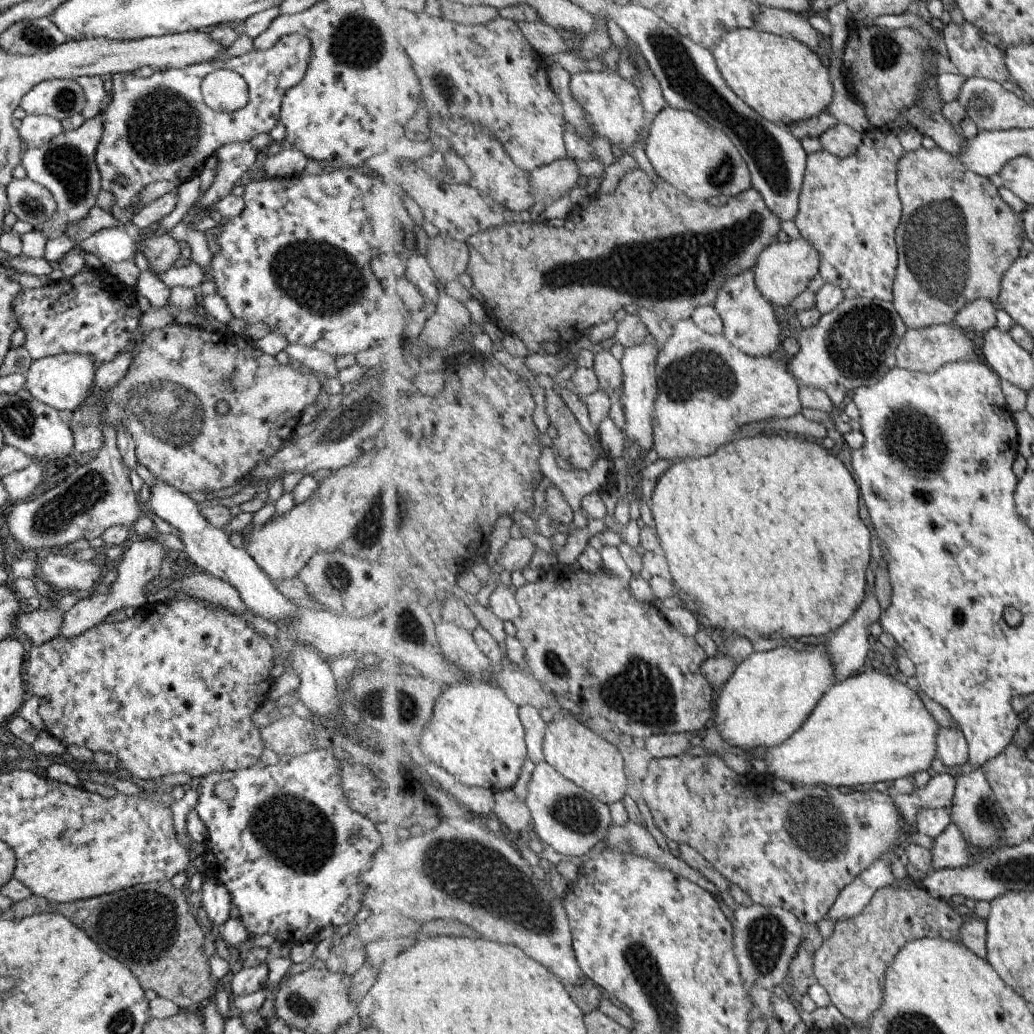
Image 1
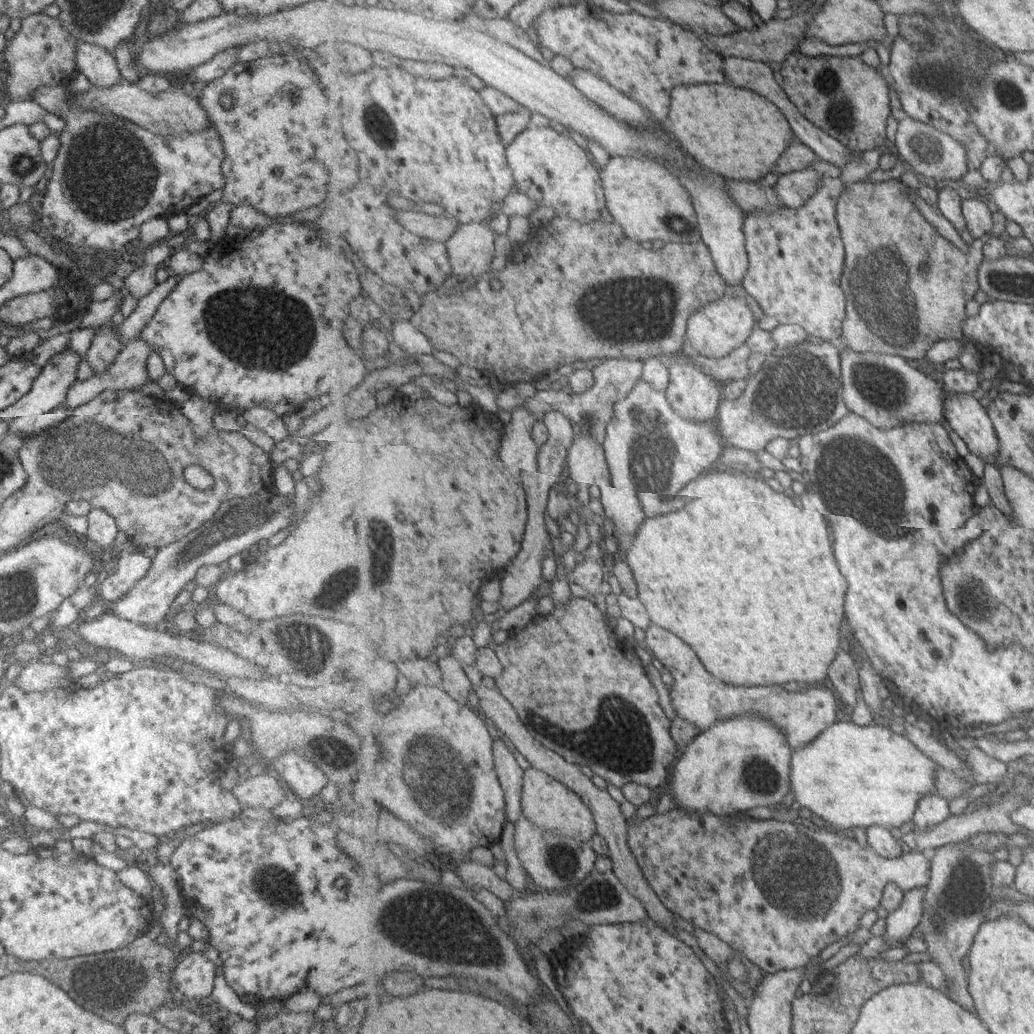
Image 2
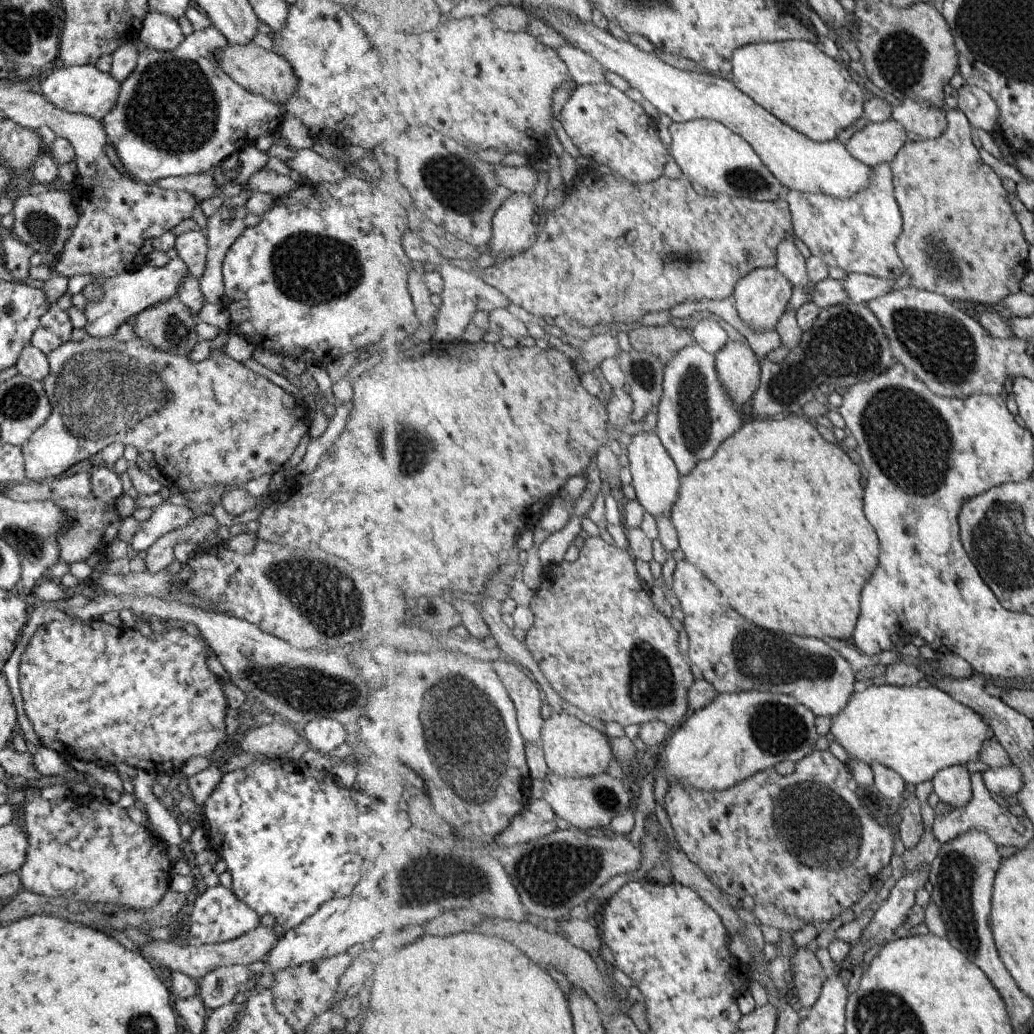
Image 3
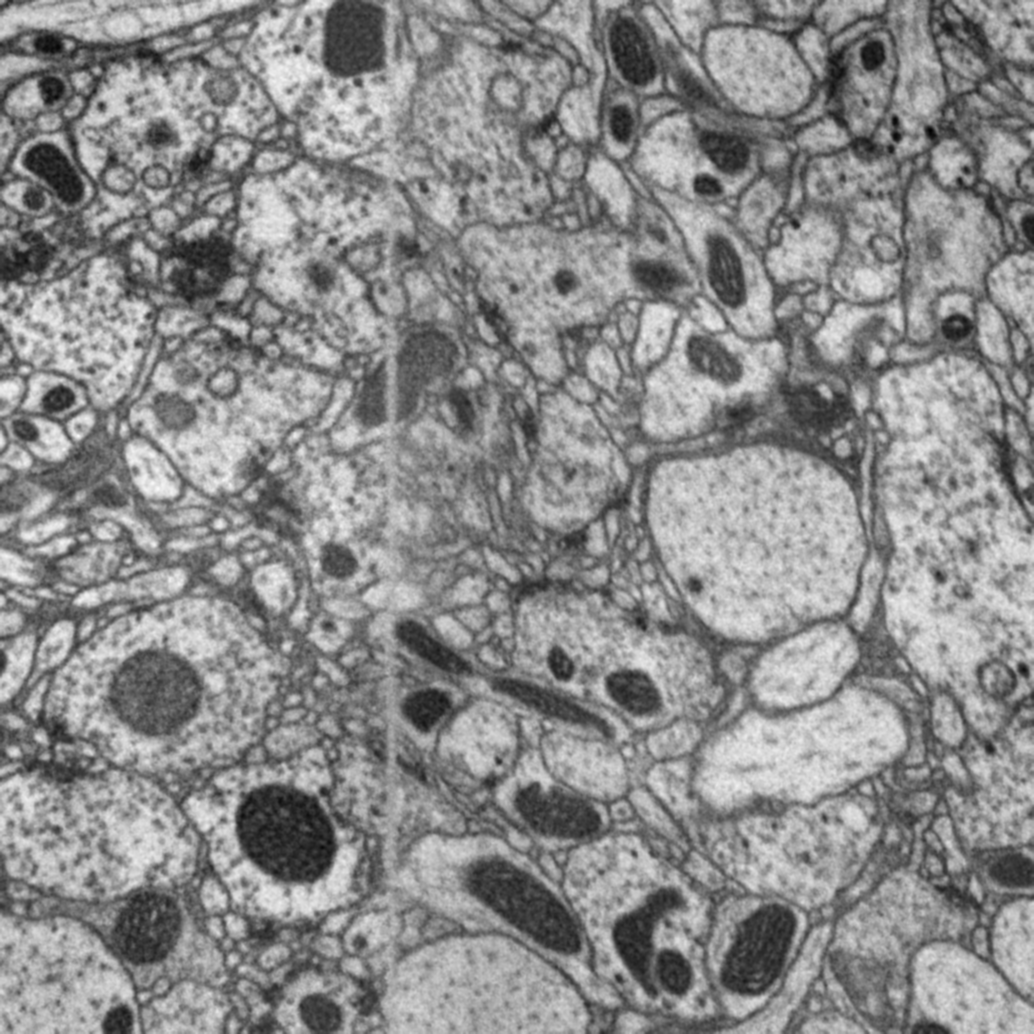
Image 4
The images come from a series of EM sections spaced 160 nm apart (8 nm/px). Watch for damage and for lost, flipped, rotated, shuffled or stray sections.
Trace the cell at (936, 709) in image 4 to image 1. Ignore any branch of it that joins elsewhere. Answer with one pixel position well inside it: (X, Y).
(953, 747)

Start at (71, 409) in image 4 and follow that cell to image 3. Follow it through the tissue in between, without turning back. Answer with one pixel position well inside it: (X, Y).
(125, 295)

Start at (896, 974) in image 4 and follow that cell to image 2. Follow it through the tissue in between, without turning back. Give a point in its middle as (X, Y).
(832, 1009)

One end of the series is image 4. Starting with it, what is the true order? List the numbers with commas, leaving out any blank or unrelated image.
4, 1, 2, 3

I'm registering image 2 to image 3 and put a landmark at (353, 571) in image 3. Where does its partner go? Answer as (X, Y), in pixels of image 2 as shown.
(327, 628)

